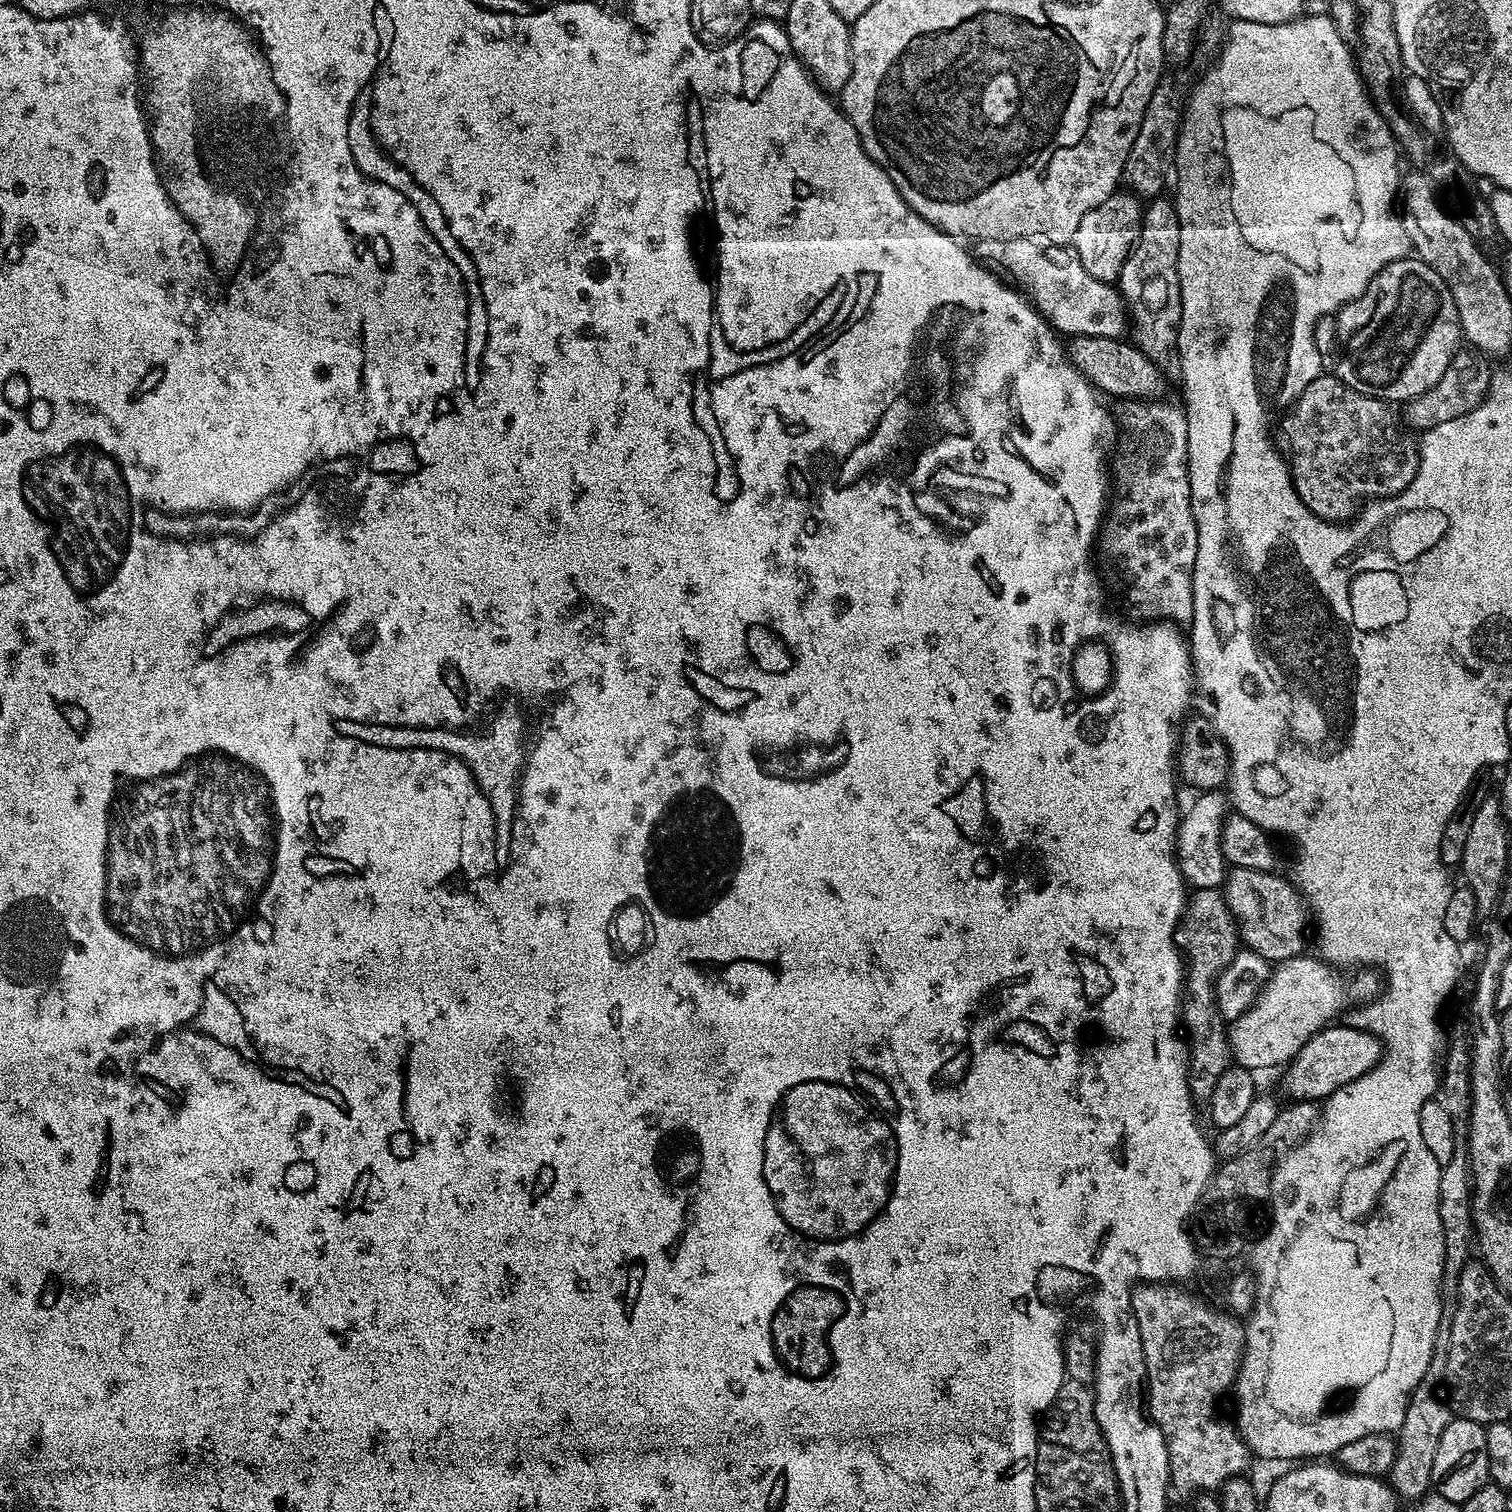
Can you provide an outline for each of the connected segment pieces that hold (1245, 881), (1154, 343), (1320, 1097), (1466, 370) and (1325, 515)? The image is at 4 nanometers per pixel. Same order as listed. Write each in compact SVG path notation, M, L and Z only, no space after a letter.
M1232 868L1222 888L1230 910L1236 916L1243 947L1251 952L1262 954L1269 962L1279 962L1286 958L1294 958L1305 951L1304 943L1310 940L1310 909L1307 900L1300 894L1299 888L1291 879L1283 880L1276 872L1263 872L1249 868Z
M1156 198L1143 209L1140 233L1132 253L1120 271L1118 287L1130 313L1130 340L1146 358L1167 366L1177 359L1176 339L1182 318L1182 294L1178 278L1180 223L1175 203Z
M1348 1022L1340 1023L1325 1026L1321 1032L1314 1034L1314 1038L1310 1038L1310 1042L1306 1042L1306 1046L1302 1046L1291 1064L1287 1065L1283 1075L1284 1092L1289 1096L1289 1101L1323 1102L1342 1086L1354 1082L1354 1078L1366 1074L1383 1057L1384 1045L1375 1034L1353 1028Z
M1461 350L1457 352L1446 374L1426 390L1426 394L1418 394L1407 401L1402 408L1402 416L1407 427L1412 430L1427 430L1434 426L1442 426L1442 422L1450 422L1450 418L1462 418L1470 414L1488 396L1488 387L1492 381L1493 369L1488 368L1489 361L1475 350Z
M1321 374L1317 380L1310 382L1310 386L1306 386L1306 390L1302 390L1302 394L1296 399L1294 407L1287 413L1289 416L1280 424L1280 436L1284 439L1285 445L1283 444L1283 447L1286 449L1287 459L1290 461L1292 480L1296 483L1298 496L1302 498L1304 505L1307 506L1315 516L1333 522L1351 521L1353 517L1359 513L1365 502L1378 500L1385 496L1396 496L1402 490L1406 490L1406 486L1410 486L1410 482L1414 482L1414 474L1418 474L1418 466L1420 465L1418 440L1406 427L1405 421L1398 415L1397 409L1395 412L1392 408L1395 407L1393 407L1391 403L1379 400L1373 396L1367 396L1361 392L1350 390L1350 386L1343 384L1334 374Z

